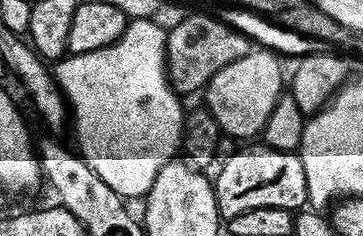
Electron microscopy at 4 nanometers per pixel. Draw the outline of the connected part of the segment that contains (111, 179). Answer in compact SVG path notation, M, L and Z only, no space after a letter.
M133 18L114 45L94 53L68 55L54 67L56 82L70 104L74 123L76 119L79 154L83 155L90 169L94 169L94 173L98 173L98 177L102 177L102 181L114 189L114 193L123 195L128 201L147 196L160 170L168 160L175 158L183 138L184 108L167 77L167 32L156 21L153 18Z

